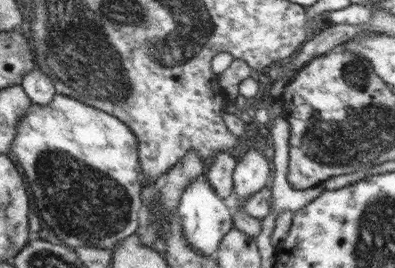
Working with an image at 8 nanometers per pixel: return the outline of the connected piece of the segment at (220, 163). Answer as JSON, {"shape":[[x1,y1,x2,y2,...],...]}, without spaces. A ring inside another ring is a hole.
{"shape":[[219,152,207,165,205,176,214,192,224,200,234,192,233,172,237,161,228,152]]}

